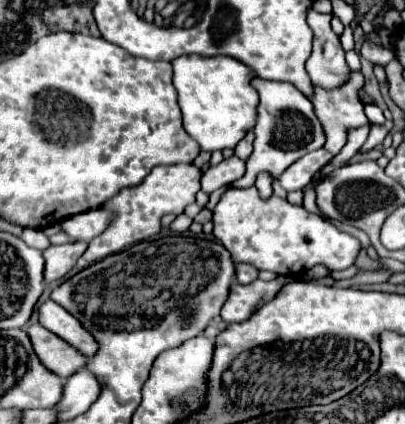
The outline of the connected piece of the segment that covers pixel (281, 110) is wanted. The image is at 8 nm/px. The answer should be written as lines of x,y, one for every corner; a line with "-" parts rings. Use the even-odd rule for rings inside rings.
255,78
253,86
257,88
261,96
259,118
255,124
255,150
247,160
245,176
229,184
229,188
249,188
255,184
261,172
267,172
273,178
279,178
295,160
299,160
301,156
325,144
325,136
321,132
321,124
313,112
311,102
293,84

